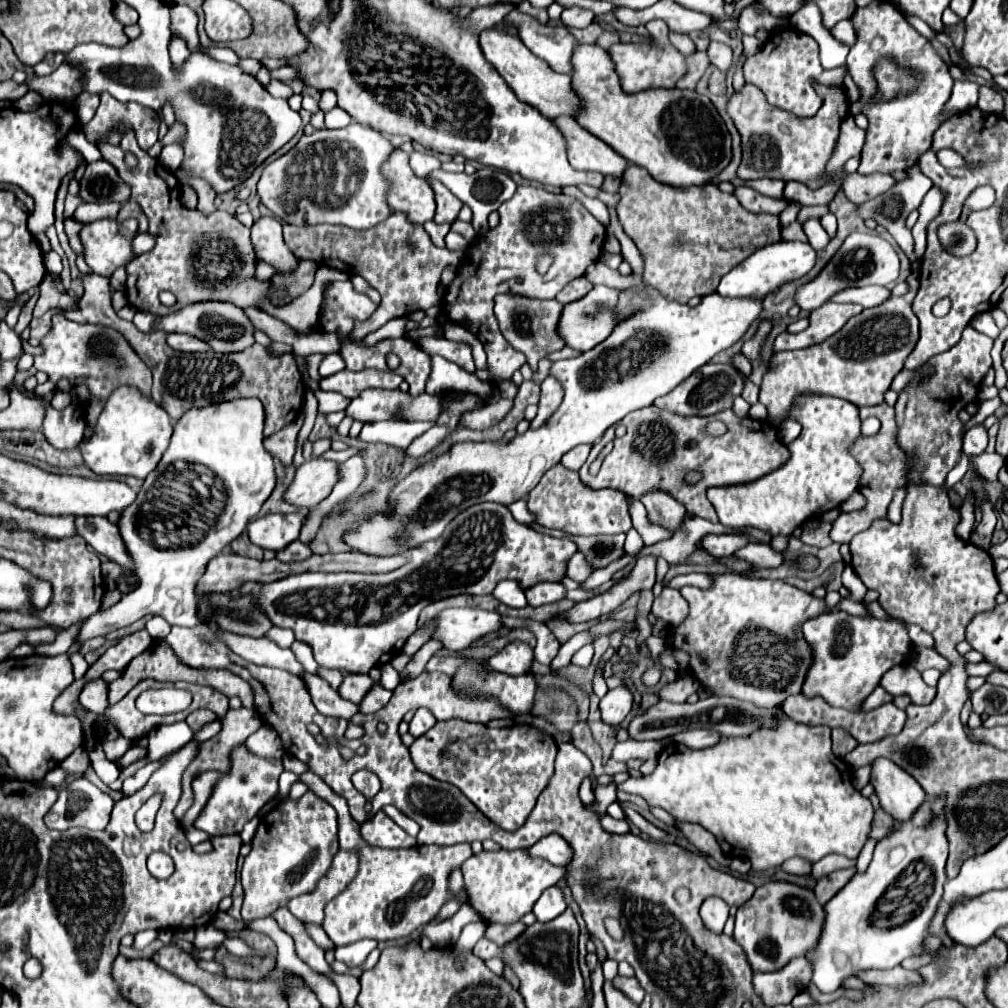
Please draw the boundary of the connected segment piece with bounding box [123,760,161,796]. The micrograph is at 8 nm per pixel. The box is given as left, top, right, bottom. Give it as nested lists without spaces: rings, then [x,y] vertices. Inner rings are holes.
[[[161,760],[149,762],[149,764],[143,766],[141,770],[137,770],[133,776],[129,776],[129,778],[123,782],[123,796],[131,796],[133,792],[141,790],[141,788],[147,784],[147,780],[151,778],[151,774],[153,774],[159,766],[161,766]]]

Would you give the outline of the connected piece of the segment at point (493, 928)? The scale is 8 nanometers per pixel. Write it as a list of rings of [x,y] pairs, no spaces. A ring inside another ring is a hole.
[[[515,922],[515,924],[487,924],[487,930],[485,930],[485,938],[493,940],[497,946],[507,946],[509,942],[515,940],[515,936],[521,936],[521,932],[527,930],[527,926],[523,922]]]

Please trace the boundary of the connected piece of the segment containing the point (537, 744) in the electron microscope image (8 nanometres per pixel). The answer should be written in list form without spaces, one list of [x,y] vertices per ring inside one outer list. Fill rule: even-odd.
[[[441,720],[431,730],[427,730],[423,736],[415,738],[415,742],[409,746],[413,764],[425,772],[431,774],[437,780],[451,782],[457,786],[493,824],[497,824],[501,830],[517,830],[527,820],[529,812],[533,810],[537,796],[547,786],[551,774],[553,774],[553,762],[557,754],[557,742],[553,736],[539,728],[531,728],[529,724],[513,724],[509,728],[489,728],[479,722],[467,722],[467,720]]]

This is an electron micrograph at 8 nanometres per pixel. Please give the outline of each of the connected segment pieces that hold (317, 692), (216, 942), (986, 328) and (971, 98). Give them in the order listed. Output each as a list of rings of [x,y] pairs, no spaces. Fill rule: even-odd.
[[[303,672],[301,680],[307,686],[307,692],[315,704],[315,708],[325,714],[325,716],[337,716],[337,718],[347,718],[351,720],[353,714],[357,714],[357,704],[351,704],[349,700],[343,700],[337,690],[333,690],[323,678]]]
[[[207,924],[203,928],[197,928],[197,936],[195,936],[195,946],[197,948],[217,948],[225,942],[225,932],[217,930],[213,924]]]
[[[981,312],[981,314],[973,316],[971,326],[973,326],[977,332],[983,332],[983,334],[987,334],[987,336],[991,336],[991,338],[997,338],[997,334],[999,334],[999,328],[995,326],[995,322],[993,322],[993,318],[991,318],[991,312]]]
[[[953,80],[953,94],[951,94],[951,102],[945,104],[943,110],[955,112],[955,110],[969,110],[973,106],[977,106],[977,96],[979,96],[979,86],[973,82],[961,82],[961,80]]]

